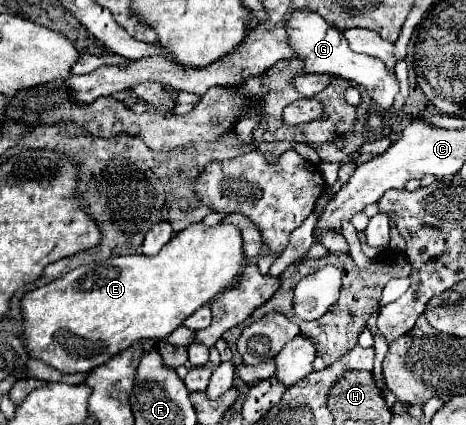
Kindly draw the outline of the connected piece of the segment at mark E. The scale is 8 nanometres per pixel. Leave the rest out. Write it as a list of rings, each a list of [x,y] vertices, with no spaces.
[[[193,223],[177,233],[157,255],[127,255],[109,257],[103,261],[81,265],[49,285],[33,289],[21,299],[23,337],[29,357],[47,363],[61,373],[89,373],[97,365],[109,361],[113,355],[125,351],[141,339],[161,339],[175,331],[195,309],[213,301],[213,297],[237,281],[241,275],[245,255],[241,249],[241,233],[237,227],[219,223],[207,227]]]

